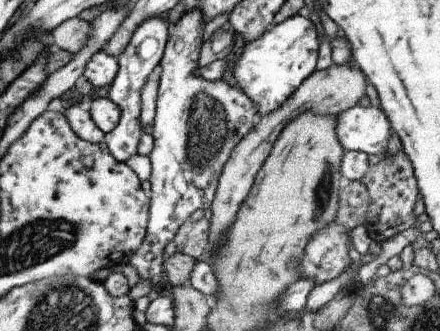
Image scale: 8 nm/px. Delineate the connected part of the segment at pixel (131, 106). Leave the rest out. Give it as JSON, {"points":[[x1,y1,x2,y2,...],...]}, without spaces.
{"points":[[154,16,148,18,132,32,132,37,124,51,117,57,118,72,115,79,108,87,107,98,118,106,120,110,119,122,103,137,103,144,108,153,116,162,124,163,130,156,136,154,136,147,142,136,142,127,139,122,139,107,141,100,139,94,146,77,155,66,157,66,163,56,167,40,167,29,169,22,164,16]]}

